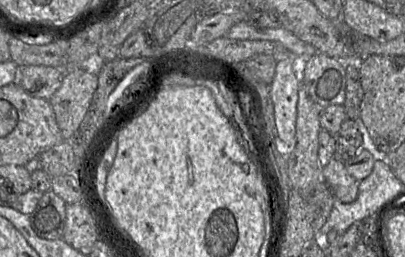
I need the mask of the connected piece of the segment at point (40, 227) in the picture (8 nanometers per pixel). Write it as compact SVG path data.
M54 191L43 193L36 209L29 215L36 234L48 240L63 238L67 203Z

